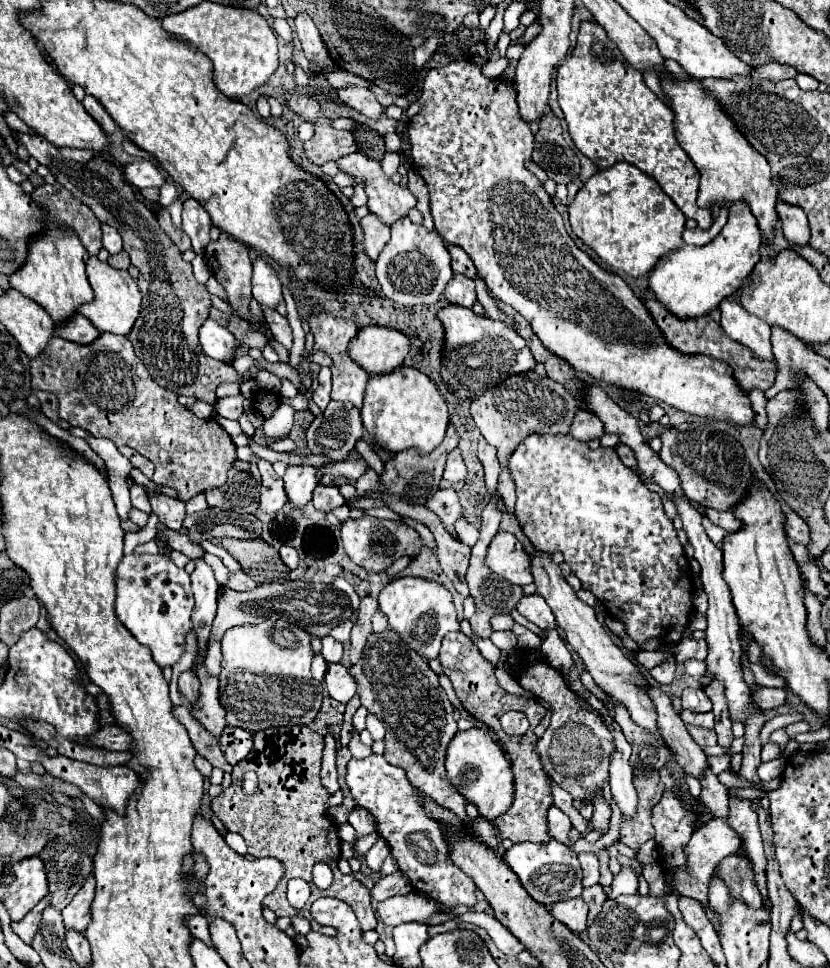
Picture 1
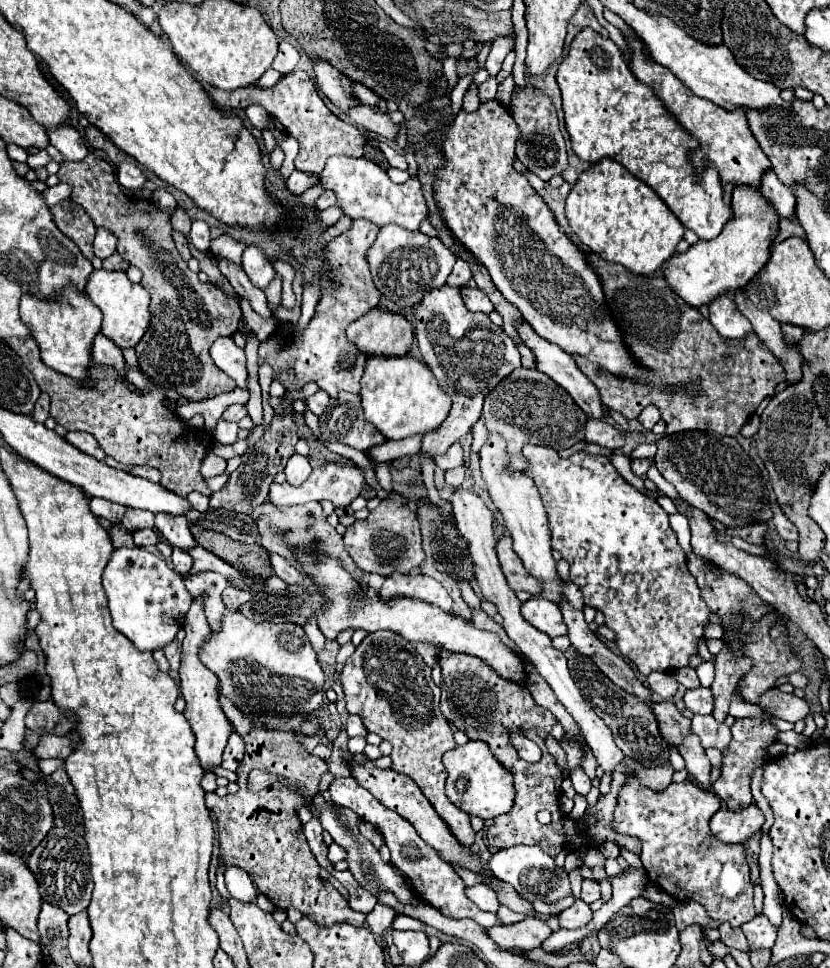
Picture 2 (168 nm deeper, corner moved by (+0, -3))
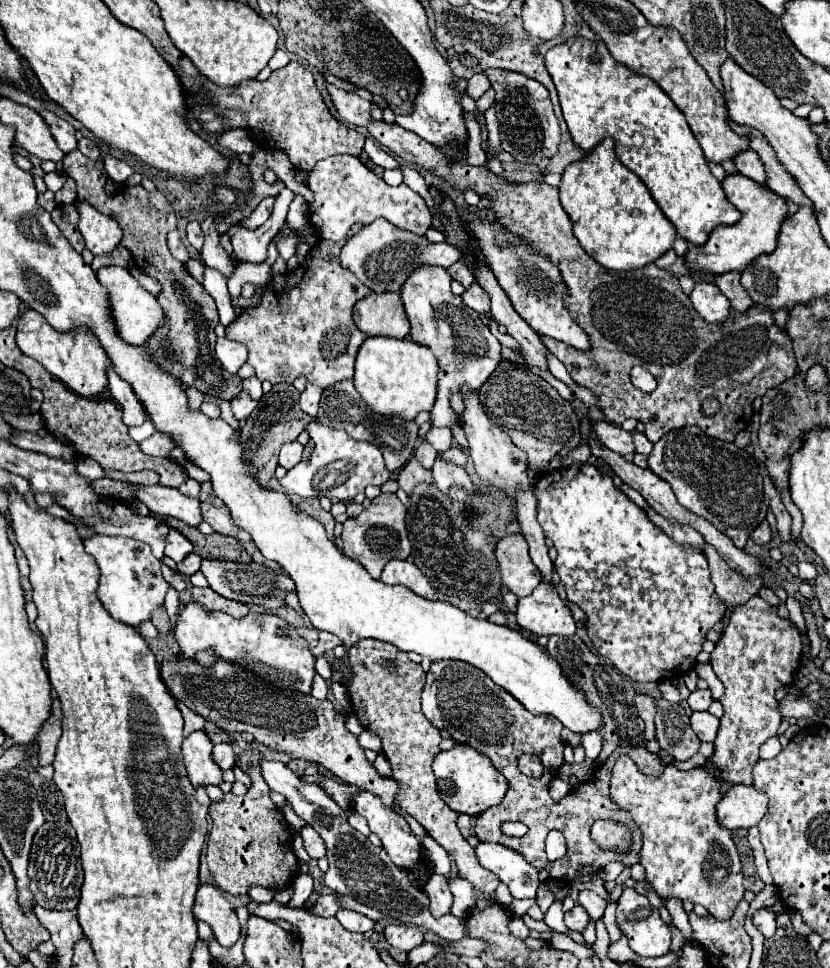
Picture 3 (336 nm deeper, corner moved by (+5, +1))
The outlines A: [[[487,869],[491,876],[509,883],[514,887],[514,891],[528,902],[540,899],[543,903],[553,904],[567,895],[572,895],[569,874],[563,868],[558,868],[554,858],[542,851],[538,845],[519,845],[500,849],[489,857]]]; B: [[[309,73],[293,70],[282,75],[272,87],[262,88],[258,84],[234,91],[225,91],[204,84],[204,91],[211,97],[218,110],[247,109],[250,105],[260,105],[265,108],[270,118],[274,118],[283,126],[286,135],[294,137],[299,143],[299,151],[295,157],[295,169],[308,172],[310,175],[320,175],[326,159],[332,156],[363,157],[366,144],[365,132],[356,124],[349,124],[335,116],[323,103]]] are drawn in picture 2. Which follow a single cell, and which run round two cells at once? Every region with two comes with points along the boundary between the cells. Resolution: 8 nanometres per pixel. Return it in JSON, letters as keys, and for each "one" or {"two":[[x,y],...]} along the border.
{"A":"one","B":"one"}

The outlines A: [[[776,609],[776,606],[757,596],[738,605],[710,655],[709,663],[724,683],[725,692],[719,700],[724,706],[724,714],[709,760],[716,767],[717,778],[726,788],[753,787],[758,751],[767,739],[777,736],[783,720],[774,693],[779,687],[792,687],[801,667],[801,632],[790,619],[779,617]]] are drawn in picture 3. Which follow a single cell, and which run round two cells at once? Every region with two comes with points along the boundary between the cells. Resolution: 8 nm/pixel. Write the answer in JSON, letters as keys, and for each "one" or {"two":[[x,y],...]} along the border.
{"A":"one"}

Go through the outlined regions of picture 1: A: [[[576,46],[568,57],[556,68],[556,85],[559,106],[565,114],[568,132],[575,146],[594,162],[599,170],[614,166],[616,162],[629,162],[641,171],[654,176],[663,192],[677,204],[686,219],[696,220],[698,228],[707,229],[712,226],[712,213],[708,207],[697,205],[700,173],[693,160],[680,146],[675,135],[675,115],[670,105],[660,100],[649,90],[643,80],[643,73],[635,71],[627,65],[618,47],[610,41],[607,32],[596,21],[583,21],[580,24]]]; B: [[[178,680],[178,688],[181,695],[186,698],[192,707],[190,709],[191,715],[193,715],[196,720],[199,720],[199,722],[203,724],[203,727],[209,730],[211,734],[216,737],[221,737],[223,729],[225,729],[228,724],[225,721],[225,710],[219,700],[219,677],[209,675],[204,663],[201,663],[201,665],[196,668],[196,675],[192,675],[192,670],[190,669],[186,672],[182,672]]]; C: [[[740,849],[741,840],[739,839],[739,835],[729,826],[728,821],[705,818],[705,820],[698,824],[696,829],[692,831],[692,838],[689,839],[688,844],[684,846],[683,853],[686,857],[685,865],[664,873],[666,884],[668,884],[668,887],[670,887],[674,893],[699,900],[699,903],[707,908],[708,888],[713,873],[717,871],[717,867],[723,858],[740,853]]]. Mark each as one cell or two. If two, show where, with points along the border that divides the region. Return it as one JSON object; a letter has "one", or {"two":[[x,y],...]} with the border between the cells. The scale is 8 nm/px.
{"A":"one","B":{"two":[[196,675],[199,681],[199,694],[196,704],[192,707]]},"C":"one"}

